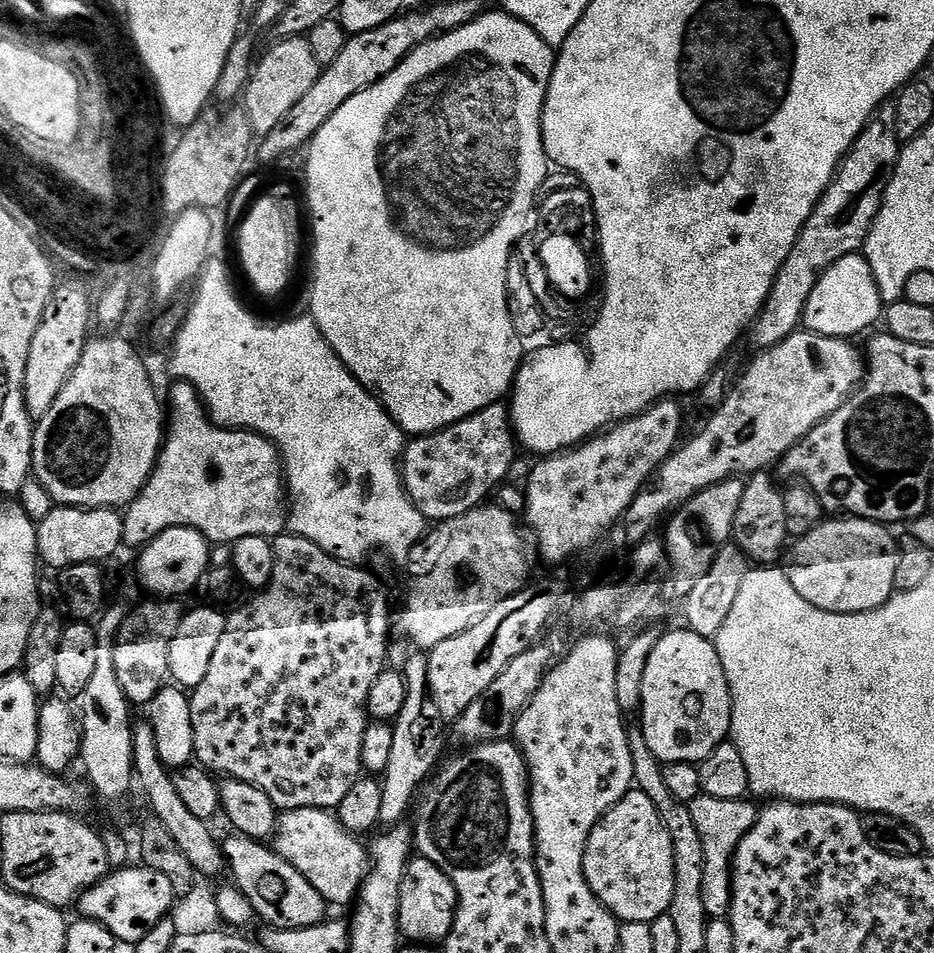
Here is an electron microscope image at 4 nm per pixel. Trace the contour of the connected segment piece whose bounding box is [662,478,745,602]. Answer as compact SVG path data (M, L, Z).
M740 478L723 480L694 494L694 498L690 498L671 513L663 529L665 532L662 532L669 567L662 593L665 601L687 601L690 590L698 586L698 582L710 570L716 555L730 543L734 530L734 514L738 514L738 502L742 502L744 485L745 481Z

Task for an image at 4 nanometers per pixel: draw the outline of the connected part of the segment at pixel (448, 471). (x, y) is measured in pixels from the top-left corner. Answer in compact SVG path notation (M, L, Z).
M491 404L440 432L409 439L400 458L400 476L410 502L414 502L425 521L447 522L487 501L484 499L507 478L516 452L518 441L509 405Z

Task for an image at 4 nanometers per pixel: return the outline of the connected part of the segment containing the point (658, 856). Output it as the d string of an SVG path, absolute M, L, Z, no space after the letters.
M638 790L628 792L601 818L598 826L594 826L594 830L586 842L584 873L586 882L590 886L590 890L594 890L598 902L602 902L602 906L606 906L606 910L610 910L610 914L615 916L621 925L652 924L658 917L668 915L668 907L674 898L674 846L670 842L670 834L666 830L666 826L662 826L662 818L658 818L658 810L654 810L654 802L650 802L650 798L646 798L646 794L642 794Z

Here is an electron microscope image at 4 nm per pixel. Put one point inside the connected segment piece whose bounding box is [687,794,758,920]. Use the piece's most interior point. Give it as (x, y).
(722, 823)

